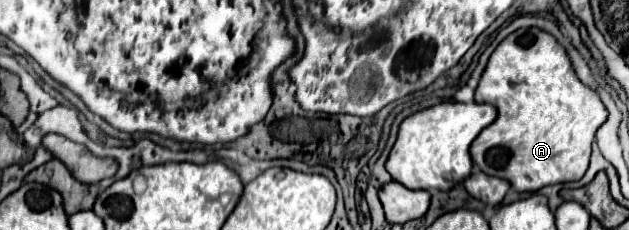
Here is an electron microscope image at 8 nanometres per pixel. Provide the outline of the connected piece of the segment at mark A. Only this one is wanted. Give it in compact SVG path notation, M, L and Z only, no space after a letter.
M540 28L516 30L498 44L476 88L476 100L492 102L498 108L498 118L482 130L474 140L474 146L470 146L472 160L482 172L508 180L518 192L536 192L550 184L580 180L590 164L594 134L608 118L600 94L580 82L564 46Z

